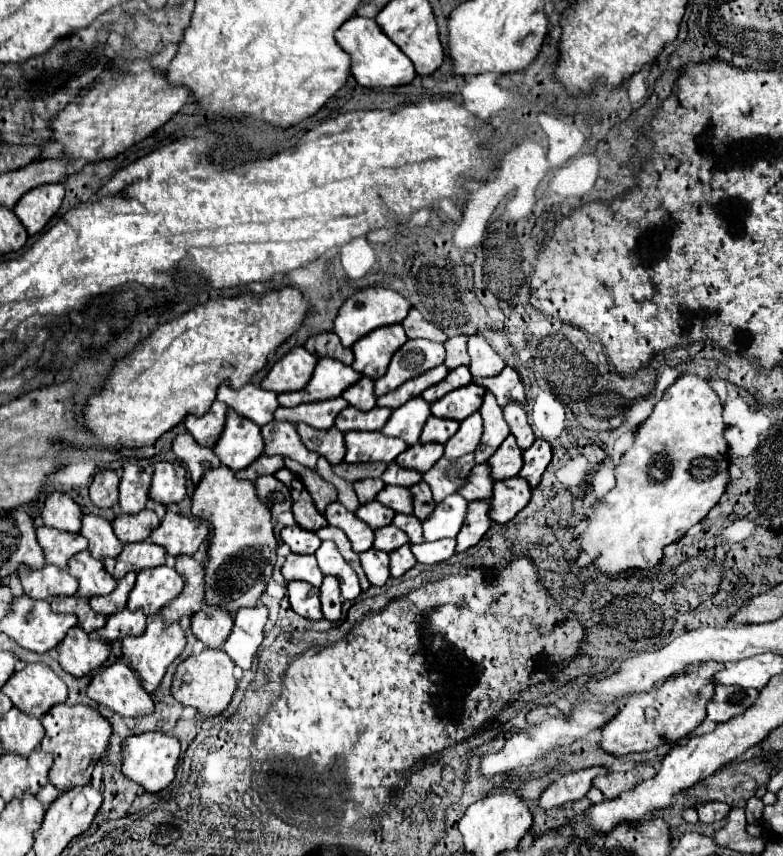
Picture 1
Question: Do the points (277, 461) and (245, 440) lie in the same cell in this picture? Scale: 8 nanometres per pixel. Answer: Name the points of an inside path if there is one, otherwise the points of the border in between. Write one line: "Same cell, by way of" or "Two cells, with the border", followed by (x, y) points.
Two cells, with the border (235, 472), (245, 469), (263, 454)

